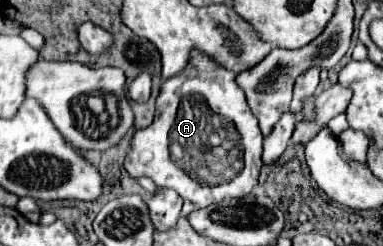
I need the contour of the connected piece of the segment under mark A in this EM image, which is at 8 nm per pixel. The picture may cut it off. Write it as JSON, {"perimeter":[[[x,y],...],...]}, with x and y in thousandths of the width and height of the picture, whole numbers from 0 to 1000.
{"perimeter":[[[504,199],[488,272],[457,313],[426,329],[410,394],[405,484],[389,516],[347,541],[321,679],[342,720],[394,720],[410,760],[457,768],[509,841],[540,841],[593,801],[634,801],[661,776],[676,736],[681,614],[681,524],[634,394],[634,362],[614,337],[614,297],[593,289],[520,199]]]}

